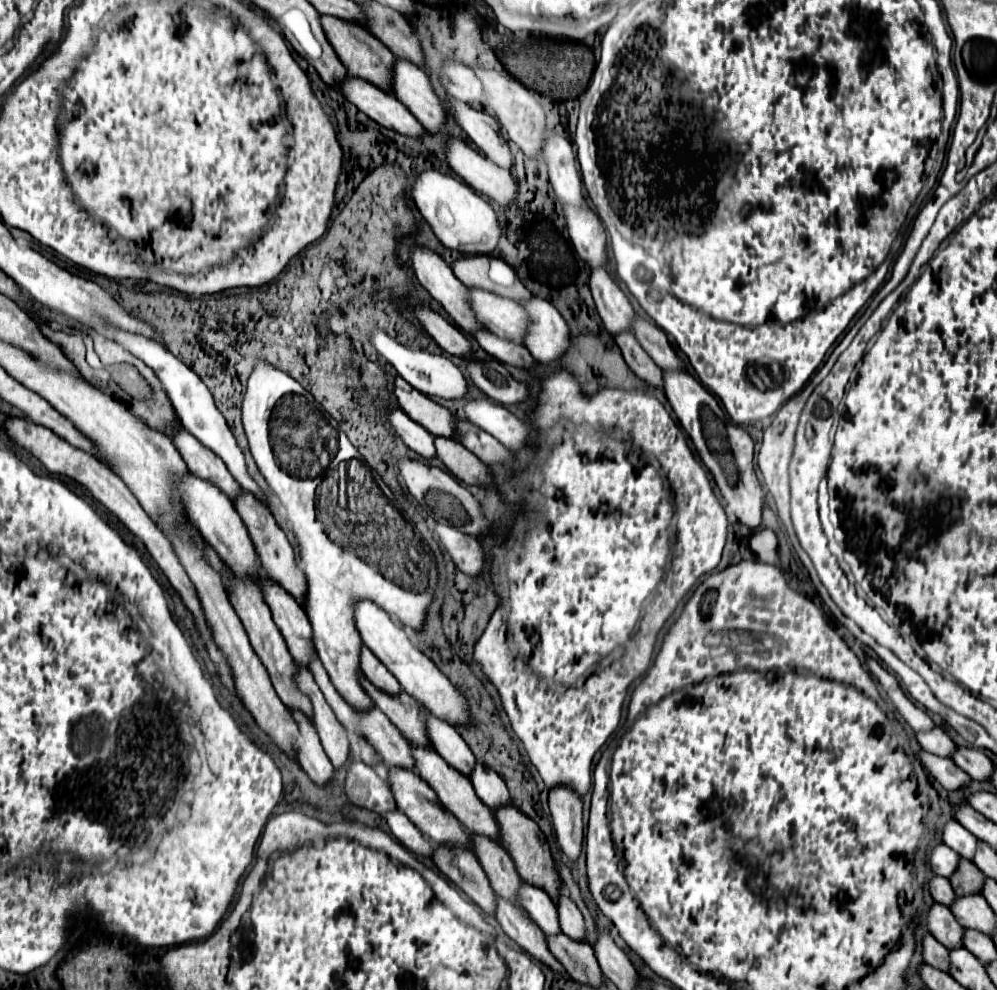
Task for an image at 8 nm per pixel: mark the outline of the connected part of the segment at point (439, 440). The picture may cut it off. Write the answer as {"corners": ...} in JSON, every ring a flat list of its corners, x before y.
{"corners":[[435,437,435,449,437,457,443,461,443,465,449,469,451,475,455,475,459,481,467,485,487,483,489,471,487,467,461,443,449,439,449,437]]}

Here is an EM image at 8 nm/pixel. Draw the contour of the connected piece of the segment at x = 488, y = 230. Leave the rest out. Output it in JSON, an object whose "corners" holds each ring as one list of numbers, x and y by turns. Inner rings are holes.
{"corners":[[427,169,415,177,411,185,411,197,423,219,431,225,433,233,447,249,457,249,467,255,481,255,491,253,497,247,497,215,491,209,491,205,485,199,481,199,481,195,475,193,467,183,457,181,453,175,441,173,439,169]]}

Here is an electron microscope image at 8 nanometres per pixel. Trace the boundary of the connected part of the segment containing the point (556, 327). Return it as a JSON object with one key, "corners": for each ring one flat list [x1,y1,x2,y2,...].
{"corners":[[531,295,519,301,527,313,523,343,539,363,555,363,569,347,567,323,561,313,545,299]]}

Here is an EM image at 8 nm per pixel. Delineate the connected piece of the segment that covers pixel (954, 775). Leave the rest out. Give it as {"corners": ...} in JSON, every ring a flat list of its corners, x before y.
{"corners":[[919,751,919,759,923,763,923,767,927,769,927,773,931,773,945,789,953,791,959,787,967,787,971,783,971,777,963,773,963,769,959,769,953,759,947,757,939,757,927,751]]}

